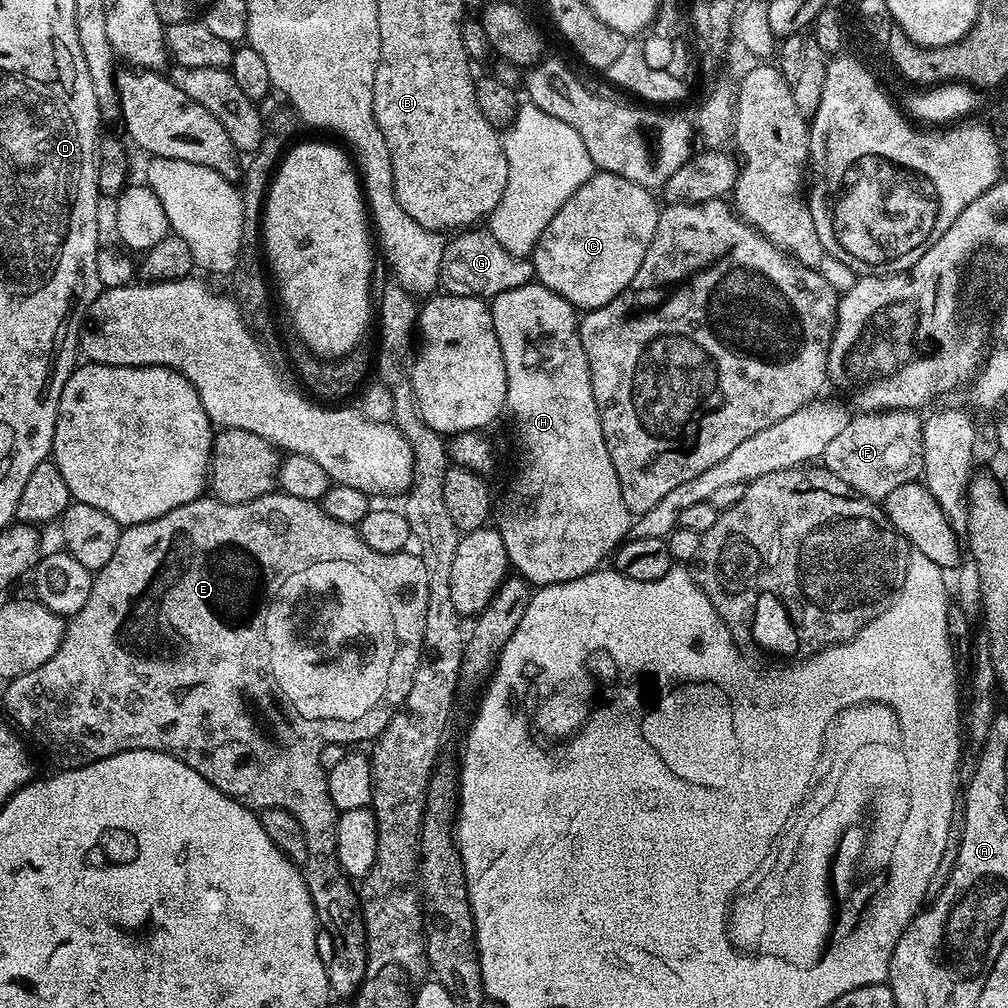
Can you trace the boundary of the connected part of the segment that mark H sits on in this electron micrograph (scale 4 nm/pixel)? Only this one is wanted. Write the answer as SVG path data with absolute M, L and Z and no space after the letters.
M531 282L518 286L517 289L506 290L491 297L490 307L494 318L494 330L498 334L498 342L502 346L502 358L506 362L506 402L507 415L512 415L512 424L516 427L516 436L520 439L520 469L516 472L516 485L504 505L499 505L495 517L495 527L502 534L502 546L506 546L508 563L514 569L515 575L527 580L529 585L543 586L546 584L561 584L574 578L582 578L586 574L597 571L604 559L611 557L616 549L624 543L632 531L634 517L628 511L622 498L622 486L618 482L618 474L614 470L614 462L610 462L610 450L606 450L606 438L602 434L602 422L598 414L598 406L594 402L594 390L590 382L590 366L586 362L586 350L582 350L580 330L578 327L578 312L566 298L554 294L546 285Z

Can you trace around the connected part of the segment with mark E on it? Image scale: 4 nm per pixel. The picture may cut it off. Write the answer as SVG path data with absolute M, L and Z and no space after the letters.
M273 490L241 504L224 504L215 498L186 502L186 506L178 506L170 510L170 514L162 514L162 518L130 524L121 531L114 558L95 573L90 598L86 598L86 606L67 621L54 658L50 658L50 662L42 662L42 666L38 666L38 670L30 670L30 674L7 681L8 689L4 692L6 716L29 741L37 740L60 763L61 769L81 768L130 750L165 752L202 774L210 786L231 800L239 800L253 810L281 808L289 811L301 823L306 836L309 851L306 879L319 927L325 937L328 935L332 939L332 949L326 952L326 974L331 995L352 998L360 991L366 974L368 939L364 915L360 913L357 885L348 879L336 857L338 813L330 798L328 774L324 771L320 755L331 744L356 746L359 740L375 741L404 705L424 654L427 597L426 566L419 554L412 550L378 554L378 550L372 550L362 542L359 527L330 518L317 501L294 498Z

